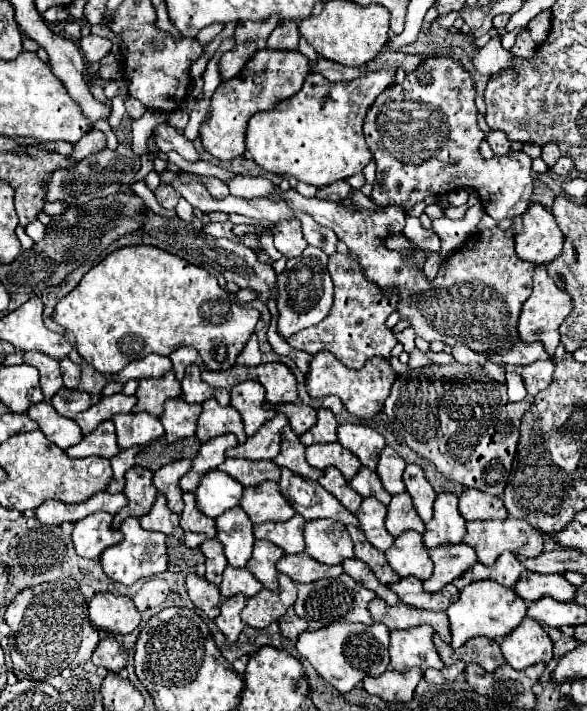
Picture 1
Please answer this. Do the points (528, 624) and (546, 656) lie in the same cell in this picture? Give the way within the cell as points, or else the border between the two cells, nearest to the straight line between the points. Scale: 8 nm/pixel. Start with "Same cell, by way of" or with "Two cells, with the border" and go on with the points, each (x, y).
Same cell, by way of (542, 657)

